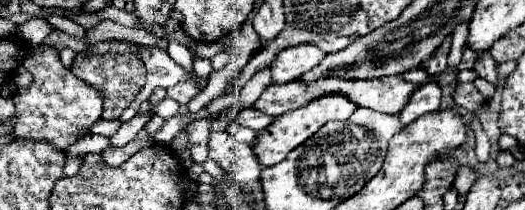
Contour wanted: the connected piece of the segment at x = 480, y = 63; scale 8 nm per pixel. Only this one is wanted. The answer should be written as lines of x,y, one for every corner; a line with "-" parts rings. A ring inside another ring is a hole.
479,51
477,55
479,57
477,57
475,67
473,67
477,71
477,75
497,85
499,83
499,79
497,79
497,63
489,57
489,51

